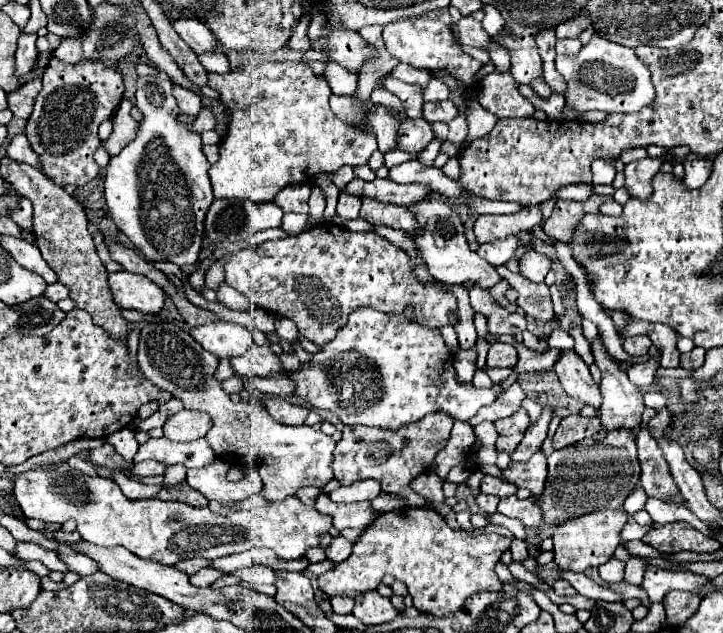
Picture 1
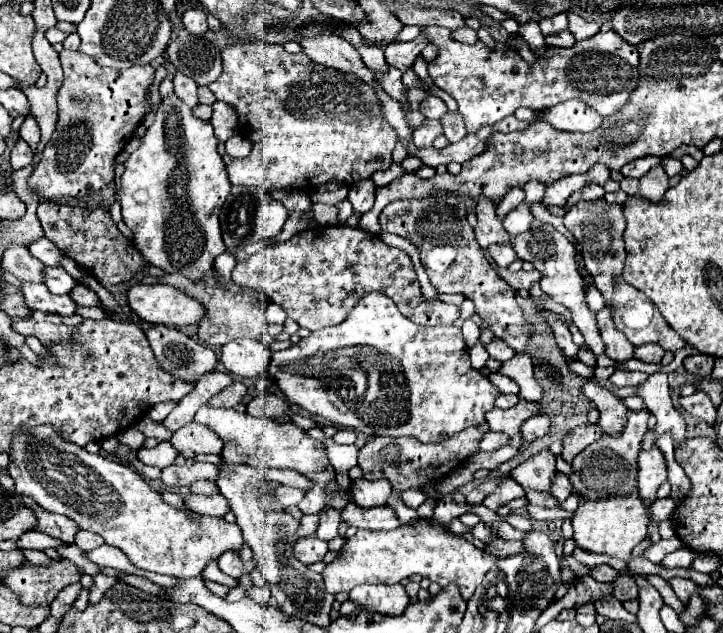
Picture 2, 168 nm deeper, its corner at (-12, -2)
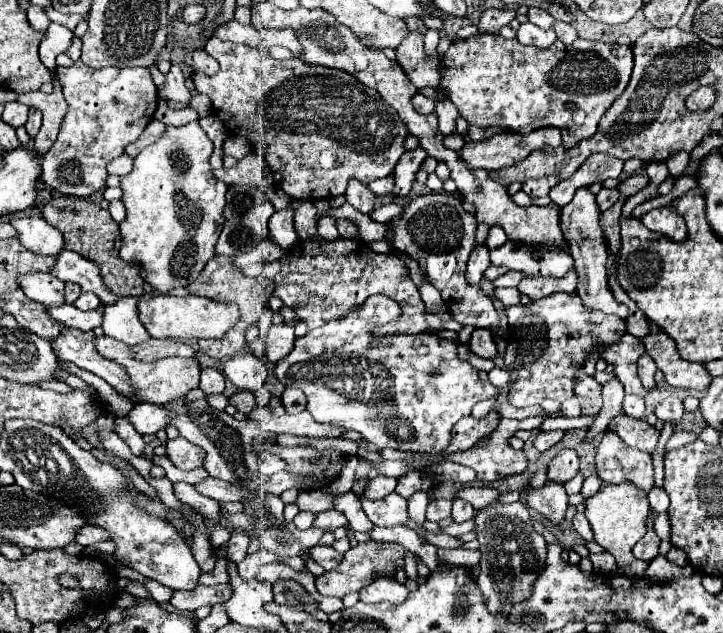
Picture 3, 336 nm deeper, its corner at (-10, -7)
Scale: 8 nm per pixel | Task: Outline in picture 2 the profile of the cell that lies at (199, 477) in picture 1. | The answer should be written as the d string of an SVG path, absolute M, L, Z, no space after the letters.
M278 486L276 488L276 498L278 498L278 504L282 504L284 508L296 506L304 498L304 490L288 488L288 486Z

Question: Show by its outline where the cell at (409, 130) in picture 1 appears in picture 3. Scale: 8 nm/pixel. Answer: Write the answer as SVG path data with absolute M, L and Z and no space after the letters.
M416 147L416 149L412 149L412 151L406 151L406 153L400 157L400 161L398 161L396 169L394 169L394 175L396 175L396 179L398 179L400 183L394 185L394 191L392 191L394 195L402 195L402 197L404 197L404 195L410 193L414 175L416 175L420 163L426 159L426 155L428 155L428 153L426 153L422 147Z

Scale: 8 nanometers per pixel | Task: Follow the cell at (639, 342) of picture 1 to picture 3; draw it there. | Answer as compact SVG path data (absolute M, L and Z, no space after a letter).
M642 355L640 359L638 359L638 375L642 377L642 383L646 385L646 387L656 387L656 381L654 381L654 373L656 373L656 363L654 363L654 359L650 357L650 355Z

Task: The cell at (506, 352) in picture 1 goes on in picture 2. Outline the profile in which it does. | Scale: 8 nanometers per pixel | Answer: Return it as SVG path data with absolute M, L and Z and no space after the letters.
M492 340L490 344L486 344L484 346L486 350L488 350L488 354L494 358L494 360L498 360L498 362L506 362L506 360L510 360L512 356L514 356L514 350L508 346L508 344L504 344L502 340Z

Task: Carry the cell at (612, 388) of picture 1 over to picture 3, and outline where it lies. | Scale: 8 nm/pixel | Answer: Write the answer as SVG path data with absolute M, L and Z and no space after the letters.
M586 187L578 189L578 193L570 201L570 205L562 207L562 219L560 221L562 221L560 227L564 231L570 254L574 259L574 269L578 273L576 292L581 297L584 307L588 307L588 311L612 313L620 319L628 317L628 307L617 302L608 287L606 269L608 249L600 227L600 209L598 209L596 197L590 193L590 189L586 189Z

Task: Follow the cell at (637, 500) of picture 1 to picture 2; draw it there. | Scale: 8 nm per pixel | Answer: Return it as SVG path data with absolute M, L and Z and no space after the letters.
M658 446L648 450L640 450L638 454L638 490L640 496L648 500L648 496L656 496L656 490L662 482L666 482L666 458Z

